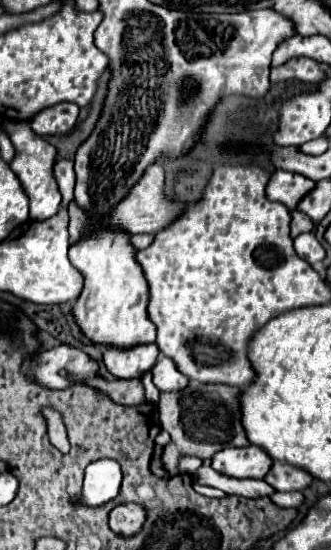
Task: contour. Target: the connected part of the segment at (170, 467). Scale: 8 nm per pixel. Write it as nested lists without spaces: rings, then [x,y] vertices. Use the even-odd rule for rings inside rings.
[[[190,382],[186,390],[178,394],[160,394],[160,424],[170,434],[170,442],[164,446],[154,448],[154,458],[158,458],[158,466],[164,464],[170,476],[180,474],[178,460],[182,456],[196,456],[200,460],[212,458],[218,450],[230,446],[248,446],[246,432],[240,420],[240,404],[238,404],[238,388],[222,386],[222,384],[198,384]],[[162,454],[162,462],[160,462]]]

